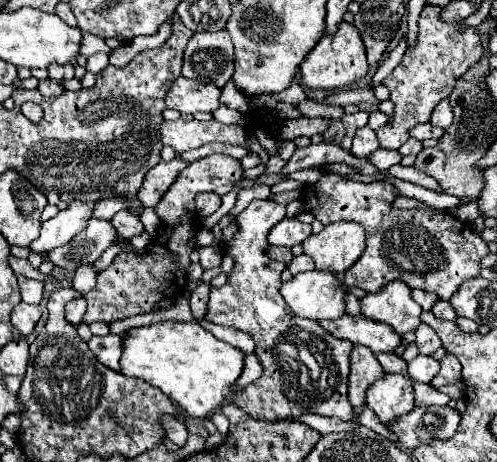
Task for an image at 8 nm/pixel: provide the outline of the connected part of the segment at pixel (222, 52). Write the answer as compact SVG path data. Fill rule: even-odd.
M226 30L220 32L196 32L184 50L182 74L192 80L210 82L218 88L232 78L234 58L232 42Z

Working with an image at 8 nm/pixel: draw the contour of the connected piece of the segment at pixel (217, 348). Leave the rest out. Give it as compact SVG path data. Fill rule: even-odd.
M162 320L142 328L132 328L122 336L122 374L134 376L160 388L188 416L208 418L230 394L230 386L244 368L244 354L214 338L196 320Z

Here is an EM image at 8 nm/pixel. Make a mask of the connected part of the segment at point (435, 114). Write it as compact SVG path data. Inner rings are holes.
M442 100L442 102L432 110L430 124L432 124L432 126L440 126L440 128L448 128L448 126L452 124L452 110L450 110L448 100Z

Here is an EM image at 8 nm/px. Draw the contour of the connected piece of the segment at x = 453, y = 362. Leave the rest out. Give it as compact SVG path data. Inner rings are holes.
M446 354L440 360L440 370L438 370L438 374L434 376L434 380L430 384L434 388L438 388L438 386L444 386L444 384L456 384L460 380L462 380L462 366L460 366L458 358L452 356L452 354Z

